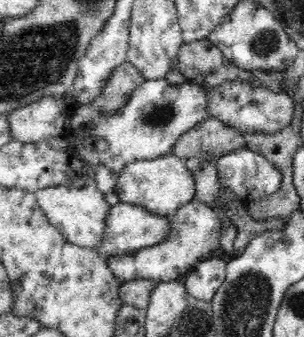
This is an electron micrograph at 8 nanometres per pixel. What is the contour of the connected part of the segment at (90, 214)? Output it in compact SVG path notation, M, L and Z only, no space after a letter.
M83 177L83 179L77 179L77 181L70 184L46 187L36 192L36 199L43 214L47 217L49 223L51 223L51 226L54 226L66 241L79 247L96 248L96 244L99 243L101 237L103 237L104 223L111 207L106 203L105 194L97 187L96 179Z

